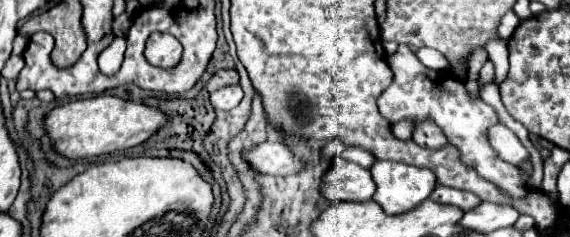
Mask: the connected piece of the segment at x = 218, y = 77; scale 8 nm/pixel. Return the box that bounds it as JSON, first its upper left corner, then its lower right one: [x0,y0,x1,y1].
[206,69,240,93]

